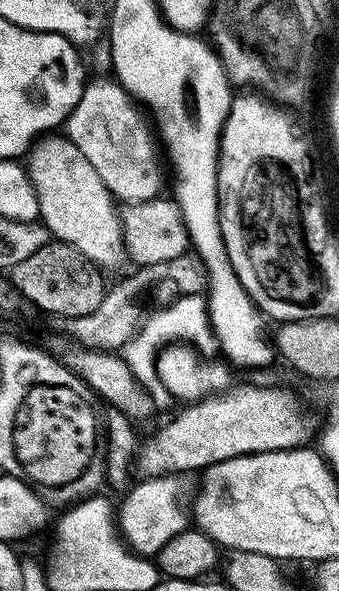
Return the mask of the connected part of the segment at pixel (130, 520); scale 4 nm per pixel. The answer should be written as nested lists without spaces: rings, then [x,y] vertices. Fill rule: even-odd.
[[[178,474],[142,478],[121,497],[122,505],[119,503],[116,508],[116,527],[132,552],[147,558],[157,557],[164,542],[172,542],[176,534],[186,531],[188,512],[182,509],[182,480]]]

